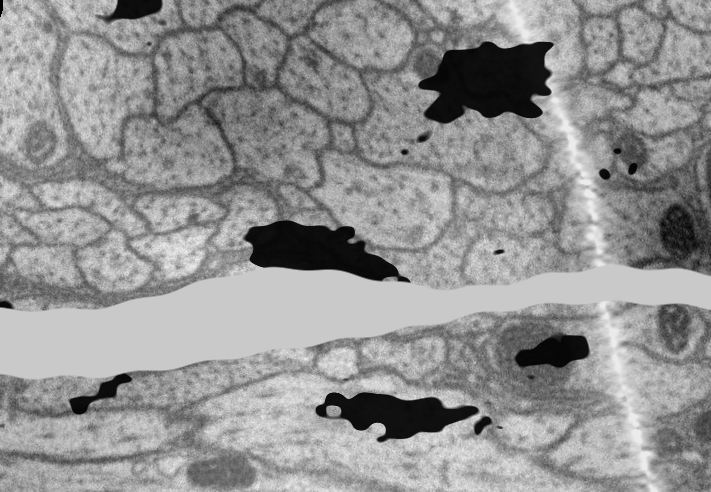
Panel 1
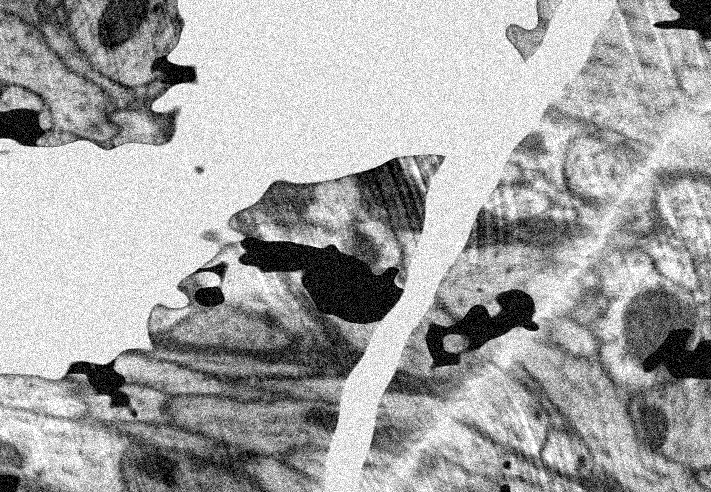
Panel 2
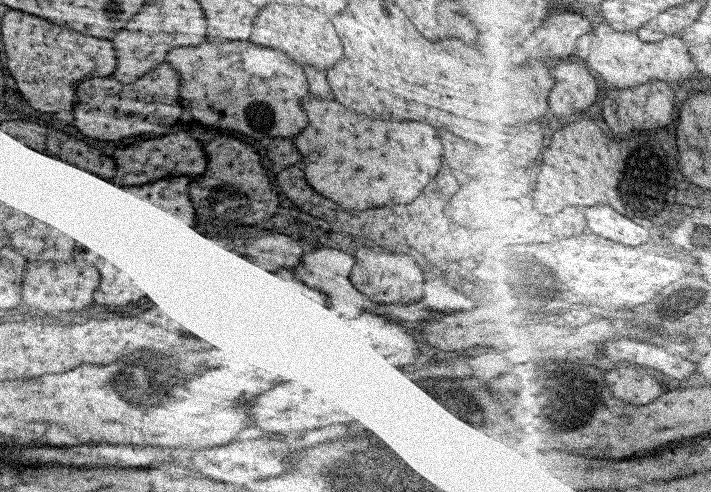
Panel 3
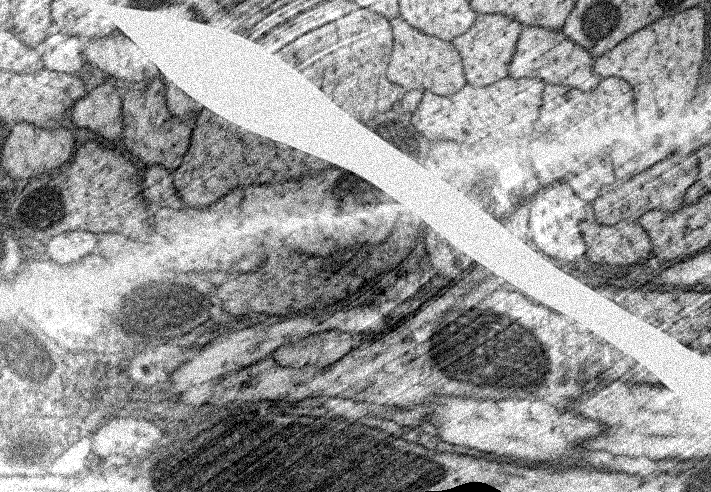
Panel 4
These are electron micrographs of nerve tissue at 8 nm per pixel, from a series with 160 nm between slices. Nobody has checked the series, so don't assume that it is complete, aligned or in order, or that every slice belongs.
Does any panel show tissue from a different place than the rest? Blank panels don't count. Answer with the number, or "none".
2

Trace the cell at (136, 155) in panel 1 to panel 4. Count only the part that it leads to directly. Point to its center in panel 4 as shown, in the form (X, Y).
(606, 119)

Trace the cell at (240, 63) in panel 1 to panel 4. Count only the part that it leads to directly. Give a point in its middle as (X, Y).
(541, 55)

